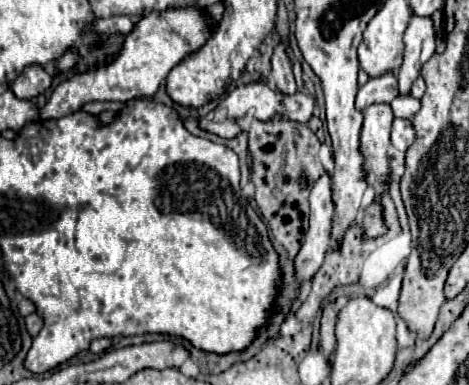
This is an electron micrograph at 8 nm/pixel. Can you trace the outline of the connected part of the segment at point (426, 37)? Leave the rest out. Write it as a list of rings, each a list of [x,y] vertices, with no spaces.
[[[411,17],[411,23],[403,37],[405,61],[397,73],[399,79],[399,93],[409,95],[413,81],[419,77],[423,63],[435,53],[435,31],[433,21],[429,17]]]

